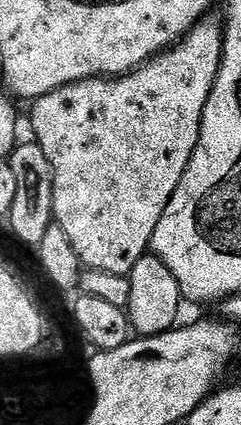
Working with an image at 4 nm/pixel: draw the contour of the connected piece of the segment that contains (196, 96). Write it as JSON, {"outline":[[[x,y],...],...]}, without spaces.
{"outline":[[[205,16],[176,43],[169,46],[161,54],[155,54],[143,66],[131,70],[129,74],[122,74],[110,78],[87,78],[81,82],[71,82],[49,94],[43,94],[35,99],[32,106],[32,130],[37,146],[46,152],[46,160],[52,165],[52,217],[55,225],[66,232],[70,244],[74,244],[74,252],[78,252],[81,267],[89,270],[101,270],[107,274],[126,276],[138,264],[143,254],[149,253],[154,228],[158,228],[158,220],[162,220],[162,212],[166,212],[166,204],[174,196],[190,160],[194,156],[194,148],[198,144],[202,112],[206,108],[206,100],[212,91],[212,85],[218,74],[222,52],[224,51],[224,28],[221,19]]]}

